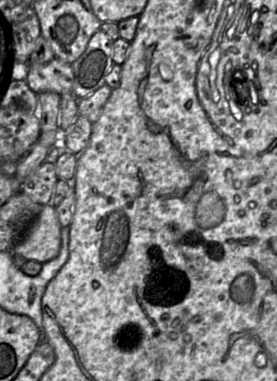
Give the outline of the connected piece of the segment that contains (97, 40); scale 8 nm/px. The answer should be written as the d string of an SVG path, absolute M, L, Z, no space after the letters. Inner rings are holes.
M96 31L81 56L71 64L73 95L77 99L92 95L106 84L106 76L114 65L112 43L104 31Z

